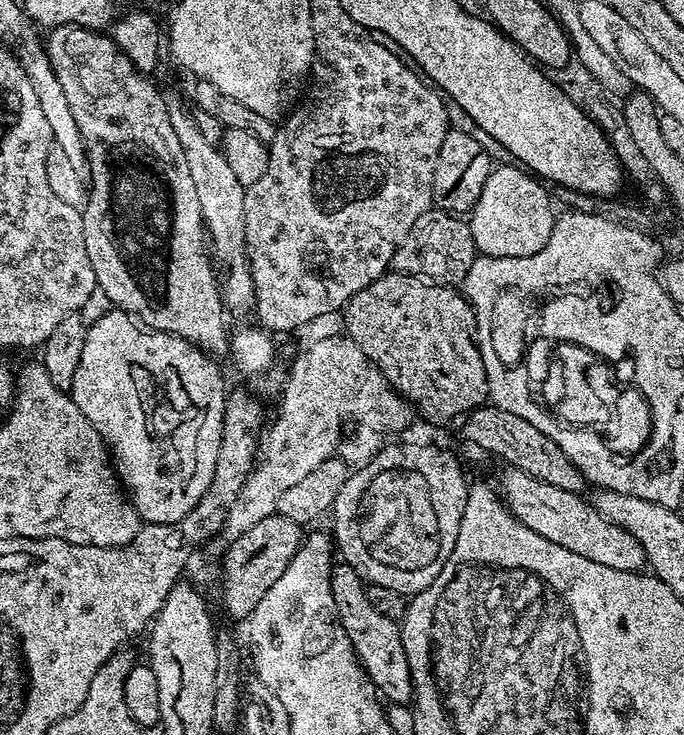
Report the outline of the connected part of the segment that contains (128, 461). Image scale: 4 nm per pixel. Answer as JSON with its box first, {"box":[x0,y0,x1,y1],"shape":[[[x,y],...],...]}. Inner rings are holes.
{"box":[70,310,226,524],"shape":[[[108,310],[105,316],[100,316],[96,321],[87,325],[88,333],[82,346],[82,354],[78,358],[78,366],[74,370],[74,378],[70,395],[72,401],[86,414],[86,418],[98,430],[98,434],[108,445],[111,459],[114,461],[114,471],[132,504],[138,510],[141,521],[150,524],[169,524],[178,522],[178,518],[186,518],[190,510],[206,494],[206,486],[210,486],[210,478],[214,474],[214,466],[218,462],[218,446],[222,438],[222,426],[224,425],[224,402],[226,399],[226,387],[220,377],[220,368],[215,359],[203,348],[184,340],[181,336],[173,336],[170,332],[149,330],[141,326],[129,313],[123,310]]]}

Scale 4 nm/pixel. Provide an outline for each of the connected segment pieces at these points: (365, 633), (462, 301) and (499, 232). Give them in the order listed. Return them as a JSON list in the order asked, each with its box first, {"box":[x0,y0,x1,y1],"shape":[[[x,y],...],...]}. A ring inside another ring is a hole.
[{"box":[331,562,413,706],"shape":[[[340,562],[332,569],[331,590],[334,594],[336,614],[340,625],[346,630],[350,638],[356,657],[364,667],[364,673],[372,679],[372,685],[385,701],[396,706],[404,706],[413,699],[412,675],[410,662],[406,658],[406,650],[402,646],[402,634],[397,621],[386,618],[382,610],[374,607],[370,602],[365,581],[349,564]],[[388,699],[388,700],[387,700]],[[408,700],[408,701],[407,701]]]},{"box":[342,270,489,419],"shape":[[[392,270],[350,297],[342,315],[343,331],[356,343],[358,350],[370,358],[370,362],[388,380],[389,386],[395,388],[426,419],[460,418],[489,399],[486,366],[482,362],[480,345],[476,343],[476,312],[463,291]]]},{"box":[470,164,554,256],"shape":[[[508,164],[493,167],[470,213],[476,251],[481,256],[523,256],[526,250],[535,250],[550,242],[554,211],[543,188],[545,185],[523,167],[515,167]]]}]

